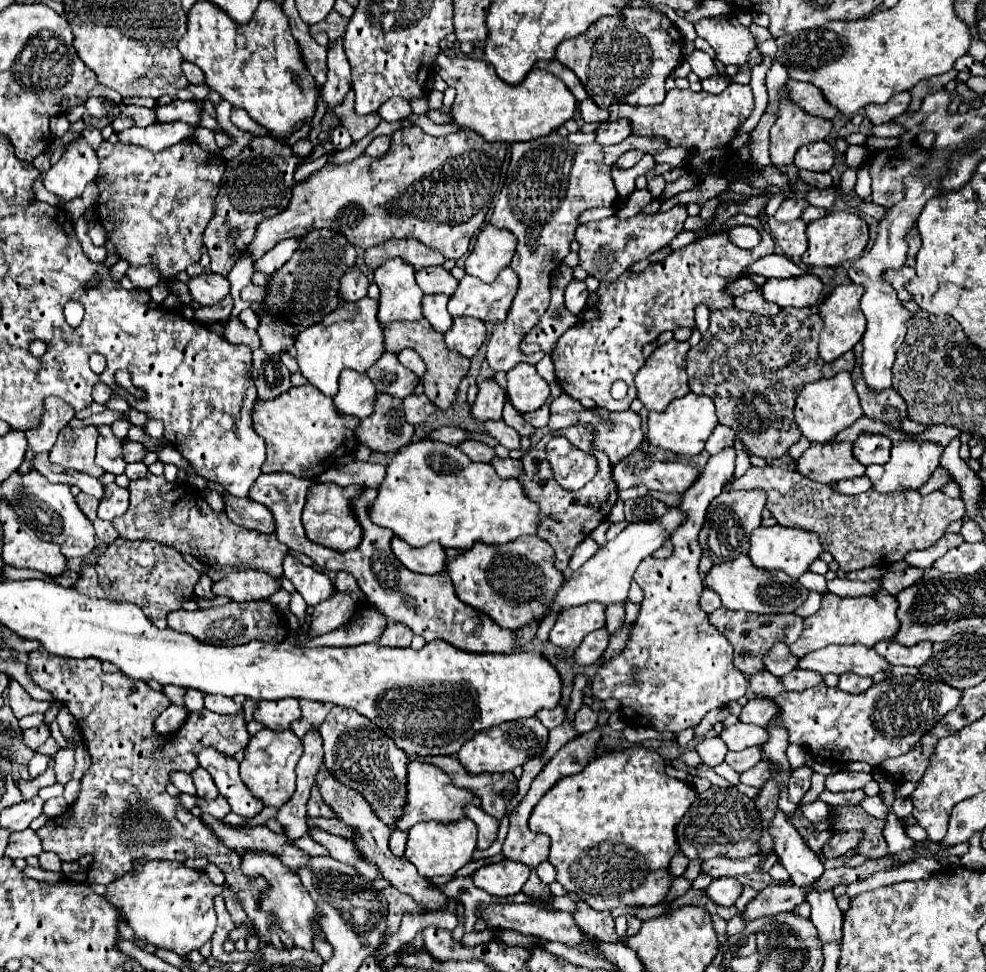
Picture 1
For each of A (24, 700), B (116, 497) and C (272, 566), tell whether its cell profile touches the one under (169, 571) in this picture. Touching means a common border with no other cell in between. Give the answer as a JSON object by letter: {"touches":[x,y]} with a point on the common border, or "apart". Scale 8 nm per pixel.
{"A":"apart","B":"apart","C":{"touches":[154,541]}}

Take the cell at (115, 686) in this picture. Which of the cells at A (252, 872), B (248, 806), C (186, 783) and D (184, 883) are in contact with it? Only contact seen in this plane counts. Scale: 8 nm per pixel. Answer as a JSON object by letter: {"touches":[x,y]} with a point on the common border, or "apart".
{"A":{"touches":[260,892]},"B":{"touches":[212,747]},"C":{"touches":[176,770]},"D":{"touches":[145,863]}}

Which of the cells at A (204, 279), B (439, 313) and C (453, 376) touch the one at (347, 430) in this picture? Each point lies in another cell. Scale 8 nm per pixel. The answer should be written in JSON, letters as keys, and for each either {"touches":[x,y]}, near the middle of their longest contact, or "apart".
{"A":"apart","B":"apart","C":"apart"}

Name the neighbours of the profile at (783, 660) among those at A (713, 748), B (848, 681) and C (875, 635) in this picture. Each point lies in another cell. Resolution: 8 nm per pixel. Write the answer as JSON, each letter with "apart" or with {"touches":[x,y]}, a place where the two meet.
{"A":"apart","B":"apart","C":{"touches":[792,652]}}

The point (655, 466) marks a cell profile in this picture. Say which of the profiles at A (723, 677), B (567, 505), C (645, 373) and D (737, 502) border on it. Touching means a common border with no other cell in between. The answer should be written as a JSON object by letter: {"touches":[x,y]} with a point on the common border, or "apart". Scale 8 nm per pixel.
{"A":{"touches":[694,480]},"B":{"touches":[612,478]},"C":"apart","D":"apart"}

